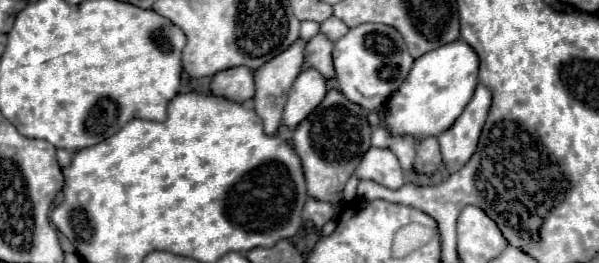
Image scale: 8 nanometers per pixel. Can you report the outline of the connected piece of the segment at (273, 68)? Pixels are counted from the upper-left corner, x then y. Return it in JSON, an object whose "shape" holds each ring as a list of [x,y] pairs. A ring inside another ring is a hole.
{"shape":[[[298,39],[286,53],[278,53],[274,61],[262,65],[262,69],[254,71],[256,79],[256,95],[252,99],[256,113],[264,121],[264,131],[274,135],[278,131],[282,109],[286,103],[286,93],[298,73],[302,71],[304,61],[304,41]]]}

